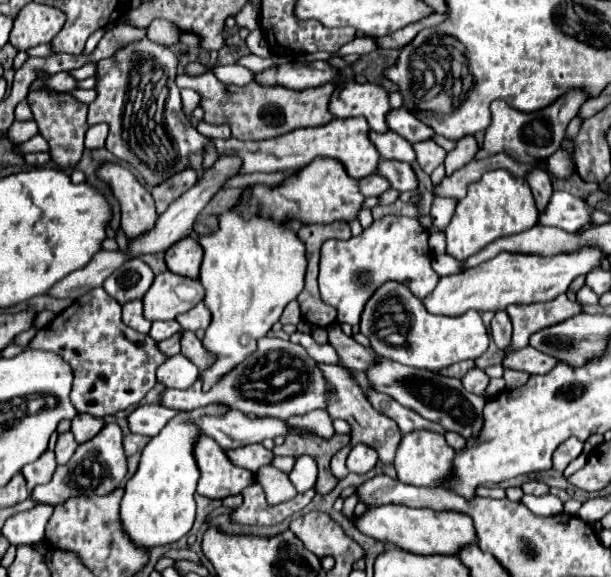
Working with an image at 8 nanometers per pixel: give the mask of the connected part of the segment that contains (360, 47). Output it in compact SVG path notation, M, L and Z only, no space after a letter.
M355 38L353 42L349 42L349 44L345 44L341 50L339 50L339 54L341 56L347 56L347 54L369 54L369 52L373 52L377 46L375 46L375 40L373 38Z

